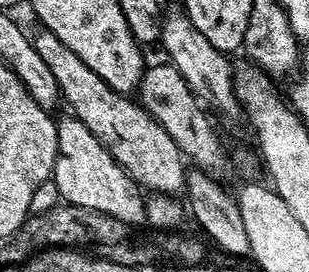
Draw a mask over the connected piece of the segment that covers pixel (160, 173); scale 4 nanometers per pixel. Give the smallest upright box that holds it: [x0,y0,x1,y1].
[33,30,188,195]

